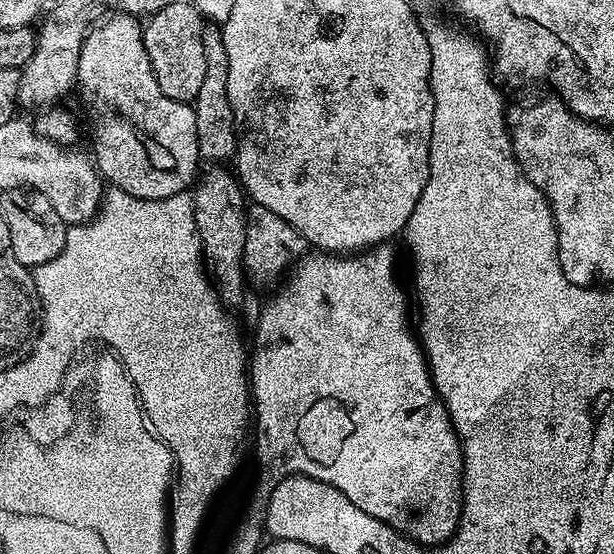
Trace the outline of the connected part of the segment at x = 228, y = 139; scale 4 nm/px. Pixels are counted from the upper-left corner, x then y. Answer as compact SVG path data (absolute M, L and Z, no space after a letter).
M206 26L203 33L203 57L207 57L207 70L203 72L203 86L192 101L195 113L195 133L199 145L199 156L202 160L232 160L239 142L237 119L233 116L231 101L227 101L227 49L223 49L223 37L220 26Z

